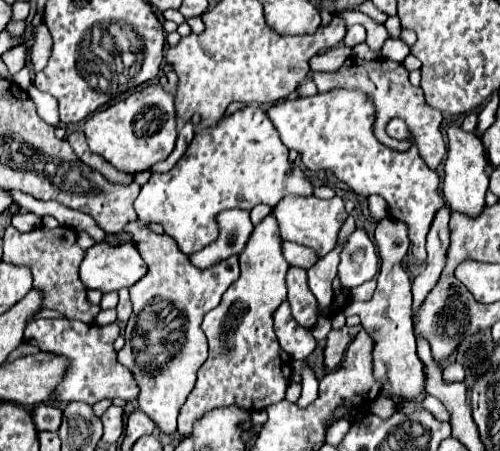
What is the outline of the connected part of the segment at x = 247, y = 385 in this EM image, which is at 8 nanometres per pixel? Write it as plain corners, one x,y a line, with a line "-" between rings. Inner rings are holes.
273,213
255,227
245,251
239,255
239,263
241,277
203,319
203,333
209,339
209,361
203,363
197,383
181,407
179,435
189,435
193,423
215,407
237,405
249,411
261,411
285,399
293,367
291,357
279,347
273,333
273,311
287,299
285,273
289,263
281,251
279,225

